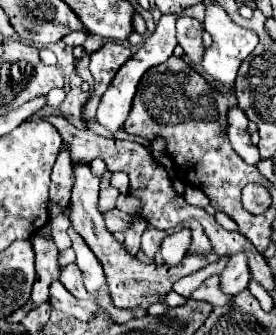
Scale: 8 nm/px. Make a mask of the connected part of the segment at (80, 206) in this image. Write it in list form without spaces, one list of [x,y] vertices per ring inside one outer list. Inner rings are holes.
[[[76,165],[76,183],[74,183],[74,189],[72,189],[70,207],[64,211],[64,215],[72,219],[72,227],[80,235],[86,235],[88,247],[100,259],[100,263],[104,267],[104,273],[106,273],[108,287],[110,287],[110,297],[112,297],[112,303],[116,307],[134,307],[134,305],[148,307],[150,303],[156,303],[158,293],[170,293],[174,281],[178,281],[180,277],[186,277],[190,273],[206,267],[208,263],[218,261],[218,255],[214,251],[210,251],[206,257],[186,255],[176,267],[166,267],[166,265],[156,265],[156,263],[150,263],[150,265],[142,263],[140,259],[136,259],[128,253],[124,243],[116,241],[116,237],[106,229],[104,219],[102,219],[104,211],[110,211],[110,209],[116,207],[116,199],[118,199],[120,191],[108,187],[108,189],[100,191],[100,201],[98,201],[98,191],[100,191],[98,177],[90,173],[90,167],[88,165]],[[98,203],[100,203],[100,209],[98,209]],[[70,211],[72,211],[72,215],[70,215]]]

